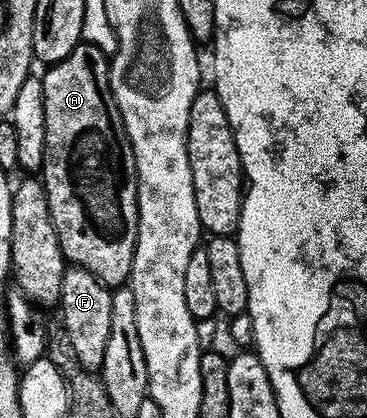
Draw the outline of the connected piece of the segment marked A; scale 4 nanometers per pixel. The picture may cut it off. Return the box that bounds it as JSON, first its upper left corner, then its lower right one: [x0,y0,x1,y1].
[42,42,138,290]

